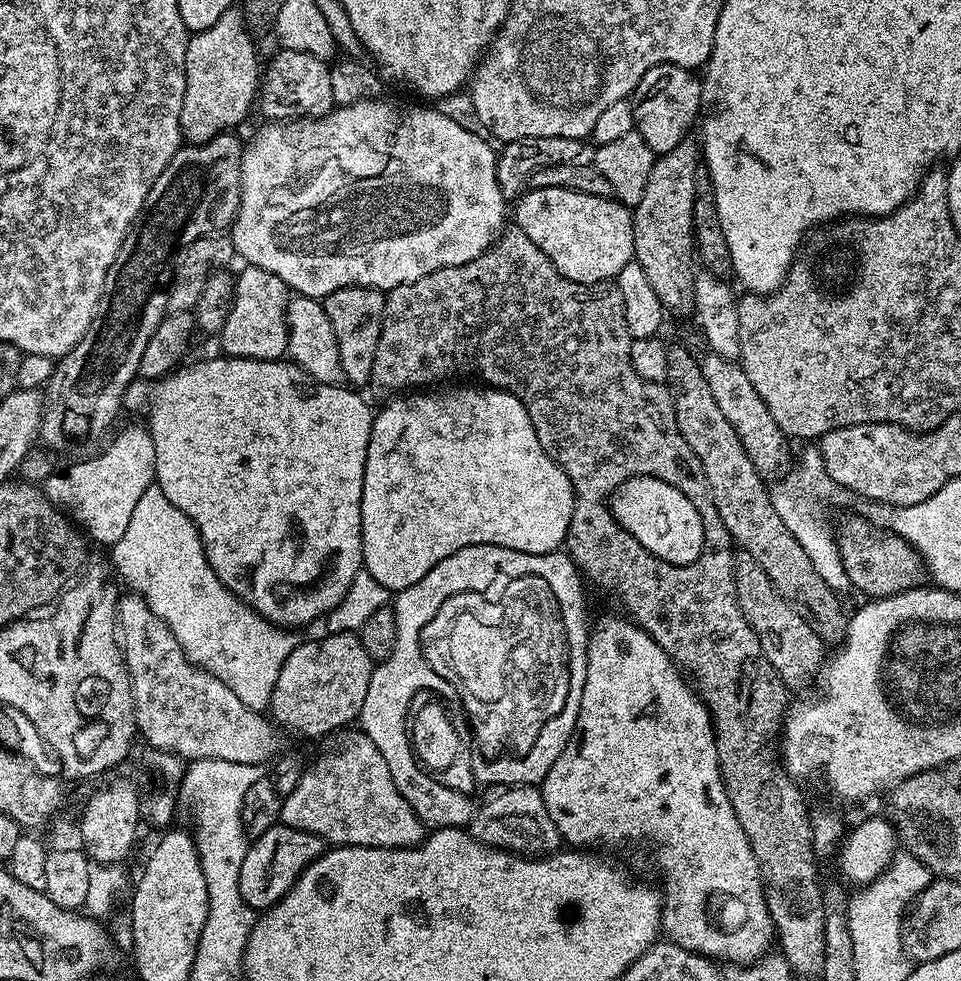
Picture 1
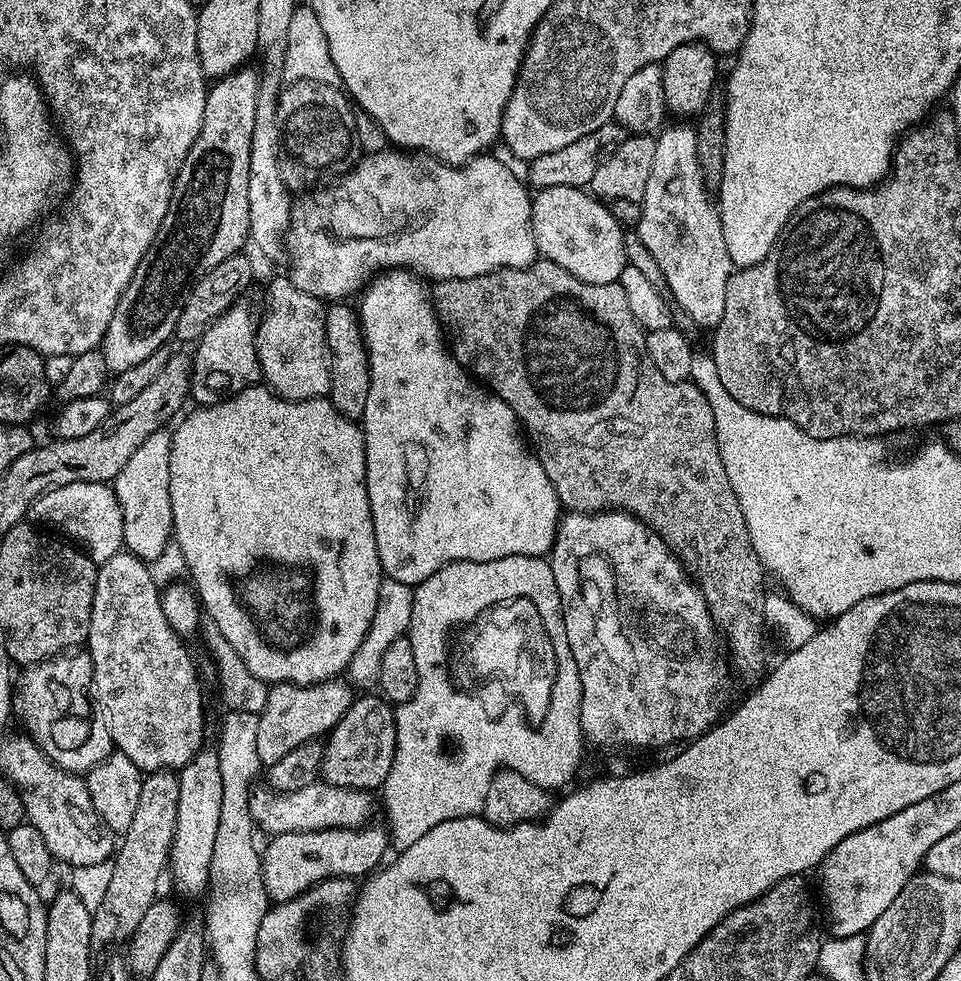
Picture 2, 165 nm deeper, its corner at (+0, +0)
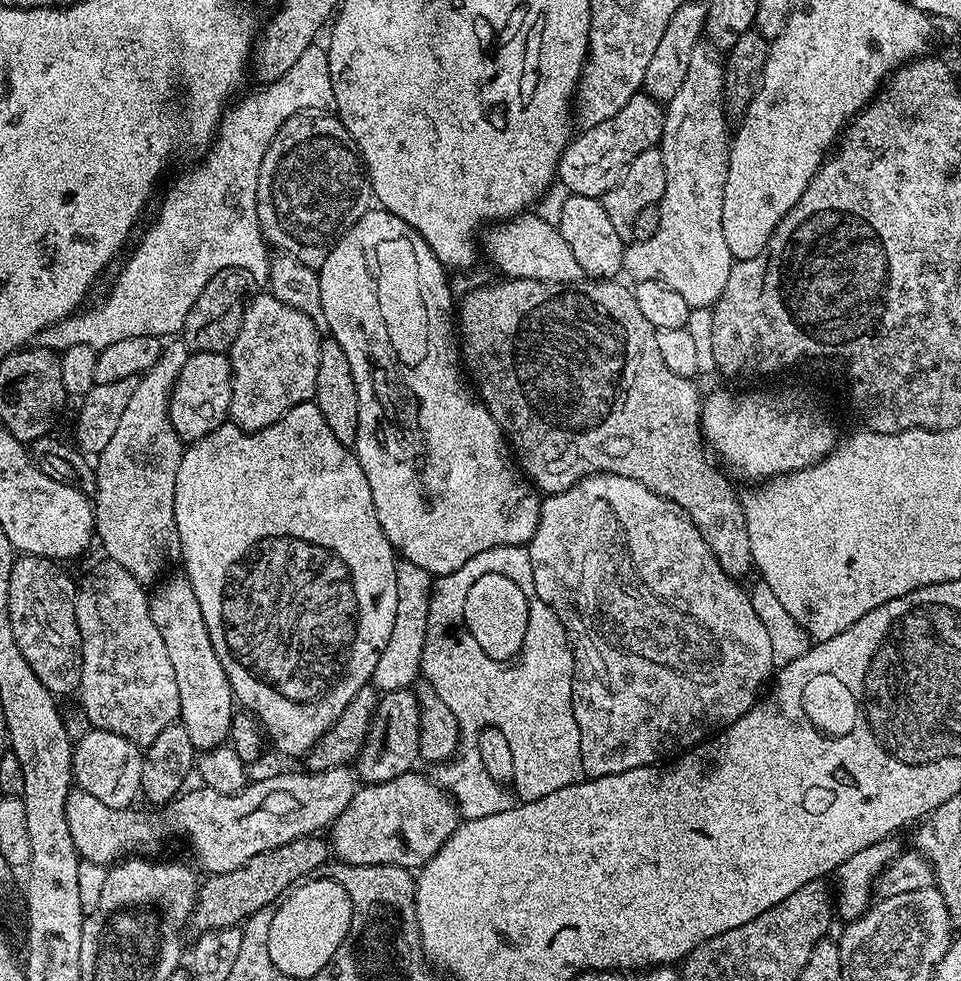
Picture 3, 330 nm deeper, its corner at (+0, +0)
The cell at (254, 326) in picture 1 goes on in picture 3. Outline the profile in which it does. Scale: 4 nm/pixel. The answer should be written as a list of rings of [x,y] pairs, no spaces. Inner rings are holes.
[[[194,352],[174,384],[169,402],[170,422],[184,442],[200,440],[225,423],[232,397],[232,362],[223,352]]]

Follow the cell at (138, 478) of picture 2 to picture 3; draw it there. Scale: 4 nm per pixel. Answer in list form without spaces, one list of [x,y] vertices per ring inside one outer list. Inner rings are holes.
[[[182,338],[169,339],[161,347],[154,366],[137,379],[133,397],[94,466],[97,539],[102,540],[109,559],[118,562],[143,584],[155,581],[166,566],[181,559],[181,539],[174,518],[174,486],[185,447],[170,422],[169,402],[189,355]]]

